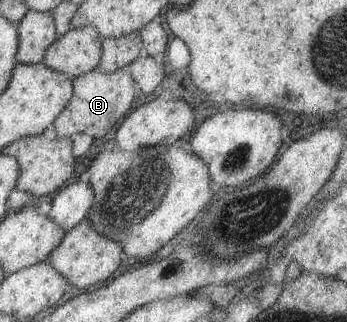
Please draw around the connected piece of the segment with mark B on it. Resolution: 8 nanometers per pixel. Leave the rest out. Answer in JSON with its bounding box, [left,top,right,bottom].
[52,68,138,140]

